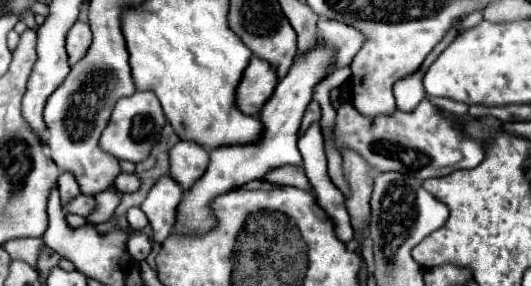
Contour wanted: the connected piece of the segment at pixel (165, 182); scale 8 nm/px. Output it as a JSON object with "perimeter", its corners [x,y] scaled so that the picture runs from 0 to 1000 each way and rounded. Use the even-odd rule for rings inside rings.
{"perimeter":[[[309,612],[294,633],[294,647],[282,661],[279,689],[264,717],[290,801],[290,843],[301,857],[320,822],[331,780],[331,731],[339,696],[343,661],[335,654],[335,640],[328,640],[328,626]]]}

